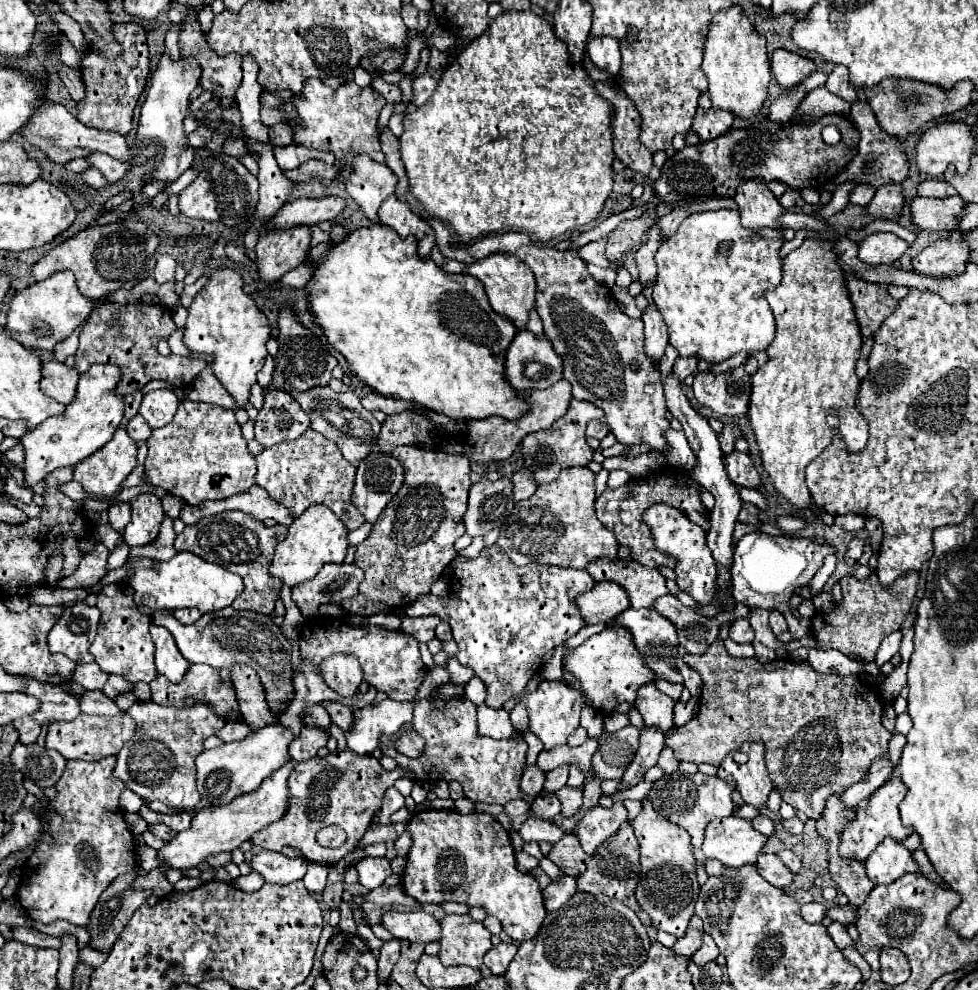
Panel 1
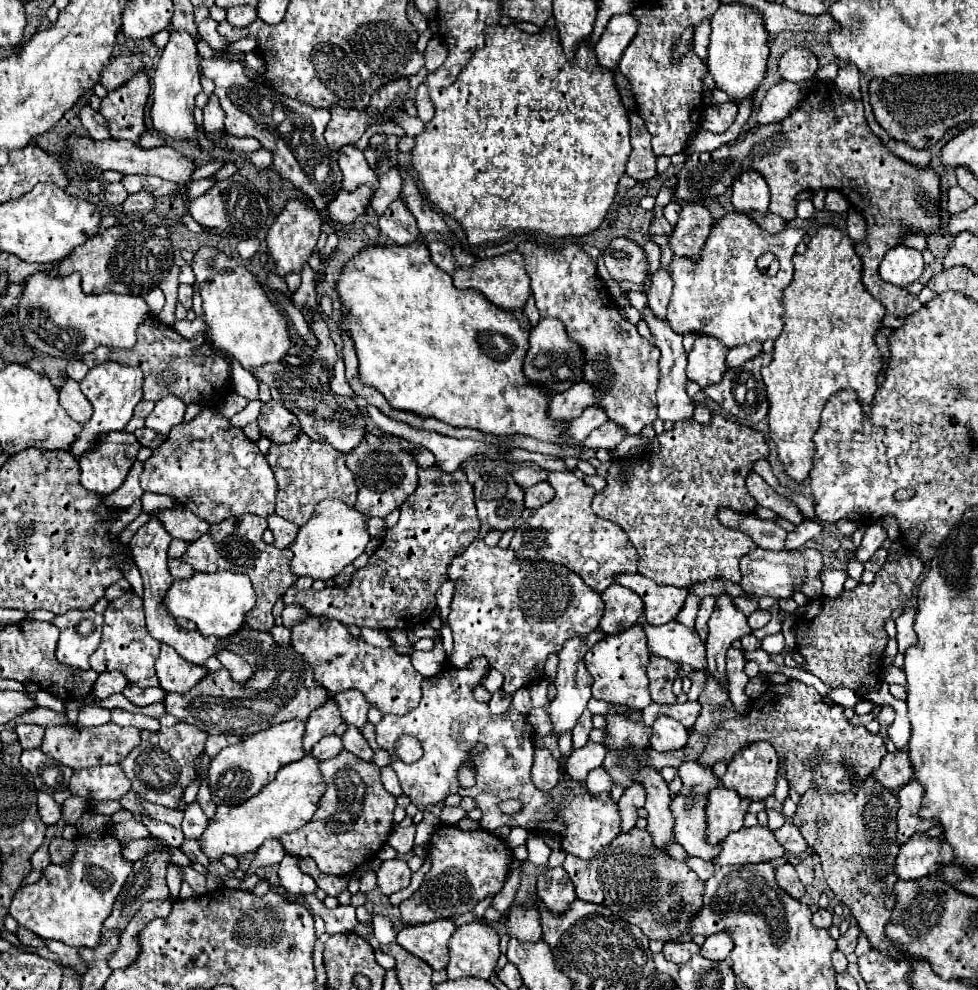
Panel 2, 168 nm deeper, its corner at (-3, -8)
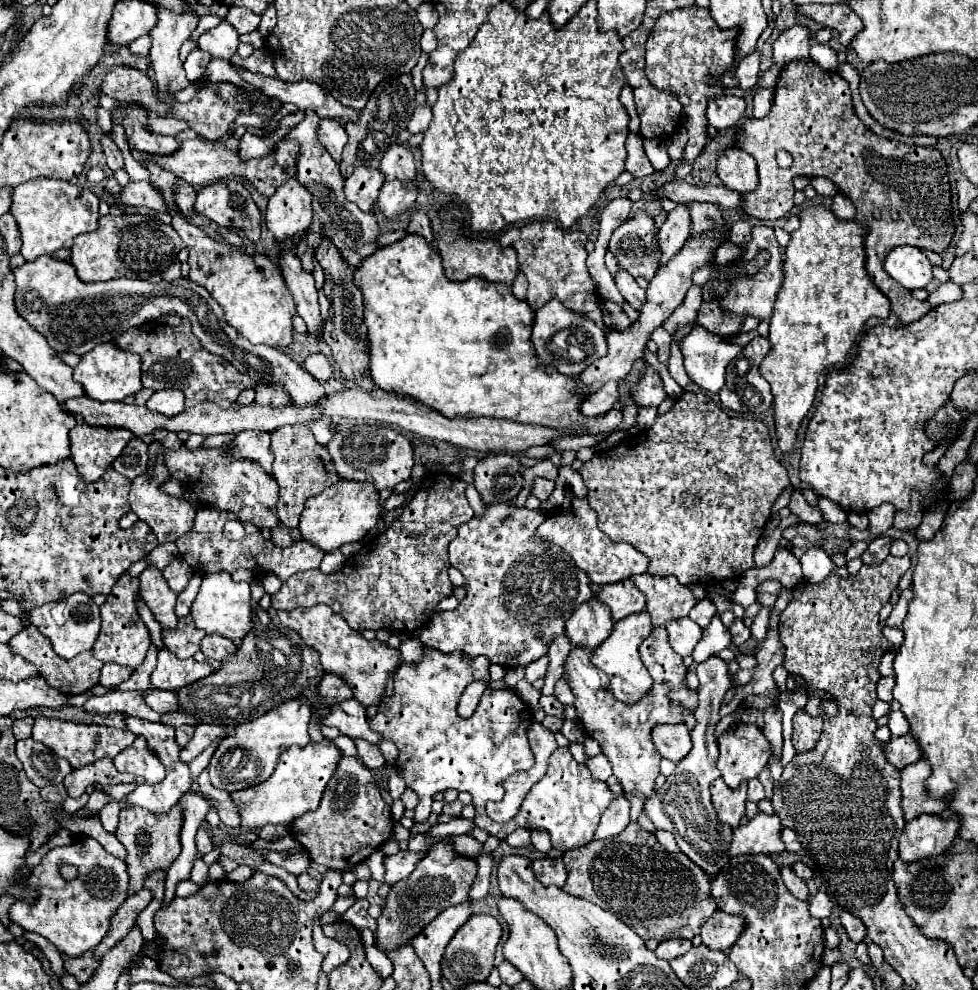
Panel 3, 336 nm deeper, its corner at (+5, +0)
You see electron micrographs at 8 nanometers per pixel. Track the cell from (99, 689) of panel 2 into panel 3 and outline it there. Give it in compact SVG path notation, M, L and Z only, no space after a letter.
M105 664L101 670L101 684L103 686L117 686L123 680L129 680L131 674L133 674L131 668L125 668L119 664Z

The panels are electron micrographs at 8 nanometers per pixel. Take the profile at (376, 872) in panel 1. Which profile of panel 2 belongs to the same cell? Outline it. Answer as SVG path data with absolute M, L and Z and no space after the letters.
M397 858L383 862L375 874L377 874L377 888L385 896L391 896L393 892L407 888L409 878L411 878L411 870L409 870L407 862L397 860Z

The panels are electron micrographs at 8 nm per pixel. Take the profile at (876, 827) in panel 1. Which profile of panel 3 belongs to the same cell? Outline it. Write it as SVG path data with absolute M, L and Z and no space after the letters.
M925 758L901 770L901 806L905 810L905 820L913 820L919 814L941 814L947 808L947 802L935 800L927 794L925 780L929 776L931 766L927 766Z

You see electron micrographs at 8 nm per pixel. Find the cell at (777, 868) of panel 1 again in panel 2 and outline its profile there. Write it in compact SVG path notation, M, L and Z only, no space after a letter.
M791 864L779 866L779 868L775 870L775 878L777 878L779 886L781 886L789 896L793 896L793 898L799 900L799 898L805 894L805 886L801 884L801 880L799 880L799 876L795 874L795 868L793 868Z

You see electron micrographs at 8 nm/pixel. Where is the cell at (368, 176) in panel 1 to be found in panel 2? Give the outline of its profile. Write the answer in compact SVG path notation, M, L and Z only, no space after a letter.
M343 146L339 150L339 168L343 172L343 190L347 192L353 192L363 184L375 188L379 182L379 176L371 170L371 166L367 166L363 152L353 146Z

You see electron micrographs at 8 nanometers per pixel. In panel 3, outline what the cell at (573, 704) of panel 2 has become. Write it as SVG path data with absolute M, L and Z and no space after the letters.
M593 596L571 614L565 634L571 638L571 646L585 646L593 650L611 634L613 624L615 622L607 606Z

